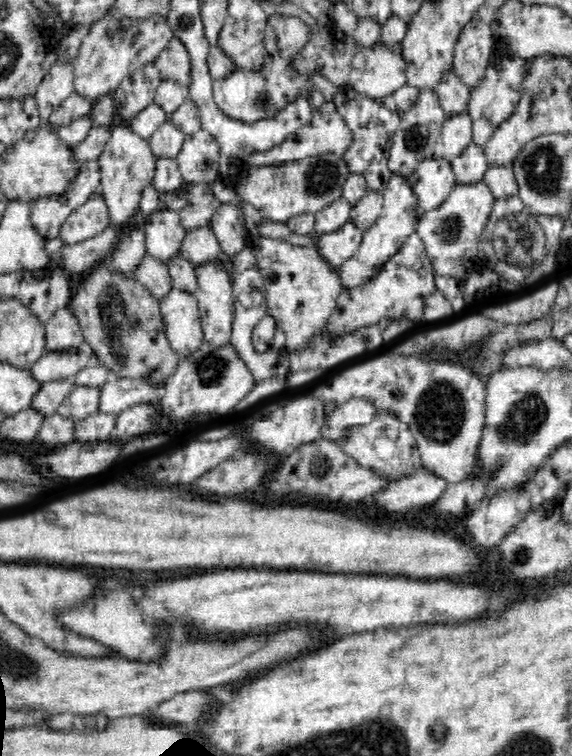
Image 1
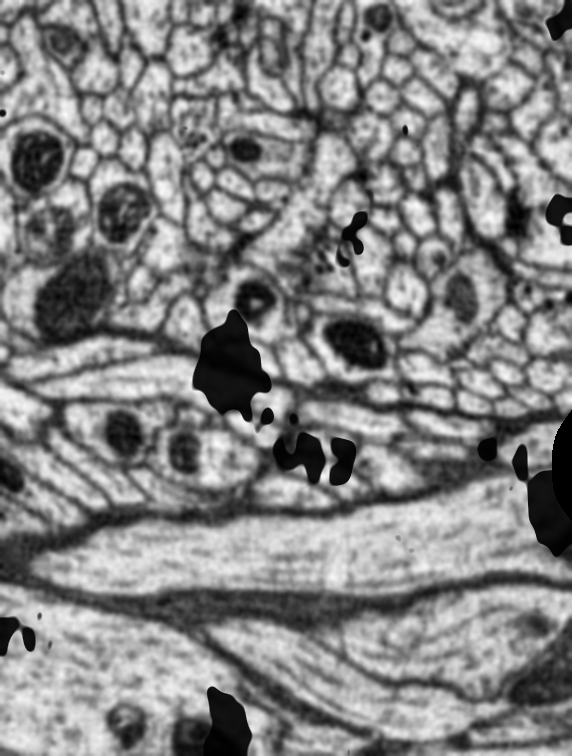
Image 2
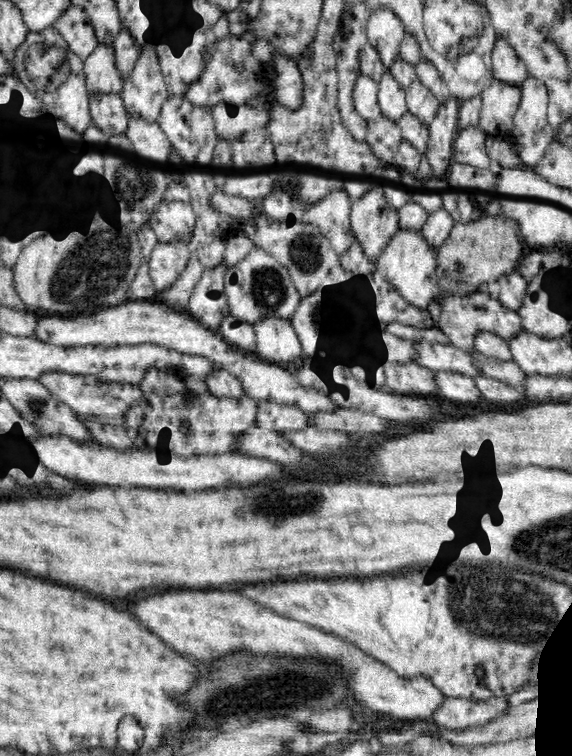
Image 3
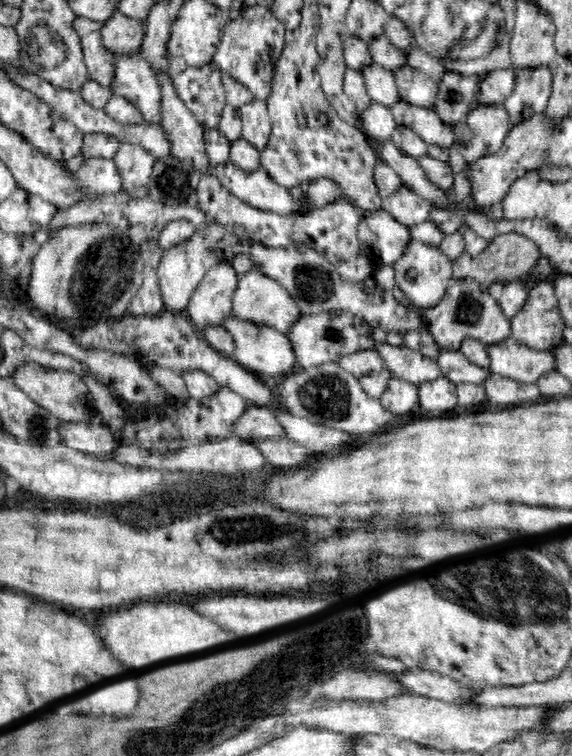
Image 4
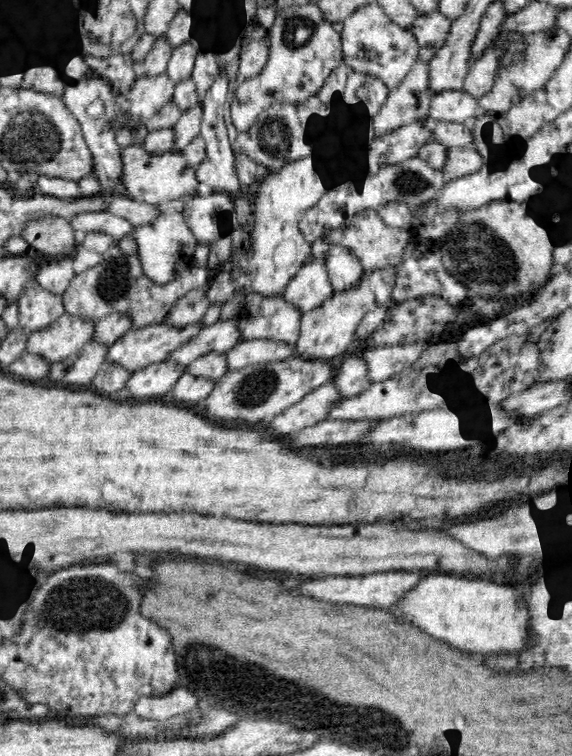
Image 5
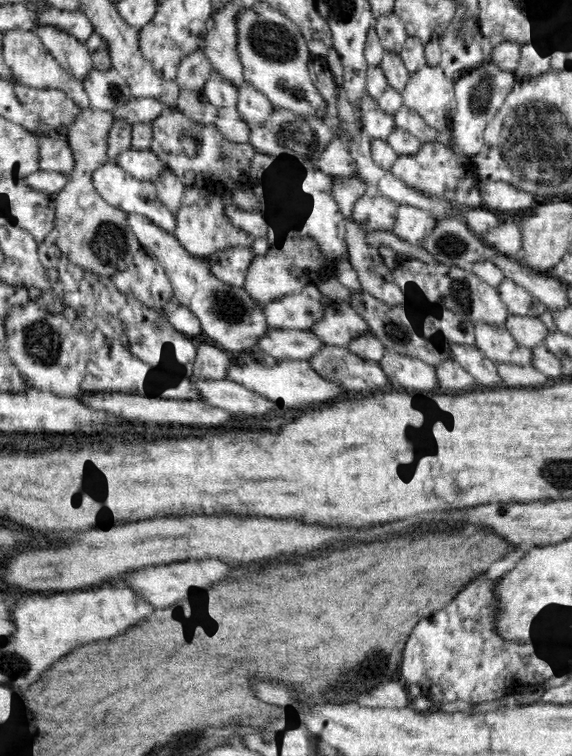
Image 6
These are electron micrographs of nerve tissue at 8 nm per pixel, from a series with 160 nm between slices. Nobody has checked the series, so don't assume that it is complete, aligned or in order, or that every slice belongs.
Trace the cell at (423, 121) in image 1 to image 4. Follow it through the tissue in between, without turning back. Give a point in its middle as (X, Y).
(158, 25)

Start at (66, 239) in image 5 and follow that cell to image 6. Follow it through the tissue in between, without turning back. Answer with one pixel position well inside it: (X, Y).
(546, 235)

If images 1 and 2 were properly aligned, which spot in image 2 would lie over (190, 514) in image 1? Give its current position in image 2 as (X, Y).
(376, 540)

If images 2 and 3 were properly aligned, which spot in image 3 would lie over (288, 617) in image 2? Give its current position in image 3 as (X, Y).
(285, 605)

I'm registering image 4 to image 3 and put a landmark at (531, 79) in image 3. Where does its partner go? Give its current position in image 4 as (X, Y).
(557, 74)

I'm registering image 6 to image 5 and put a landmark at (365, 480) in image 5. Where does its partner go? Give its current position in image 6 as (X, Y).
(212, 473)

